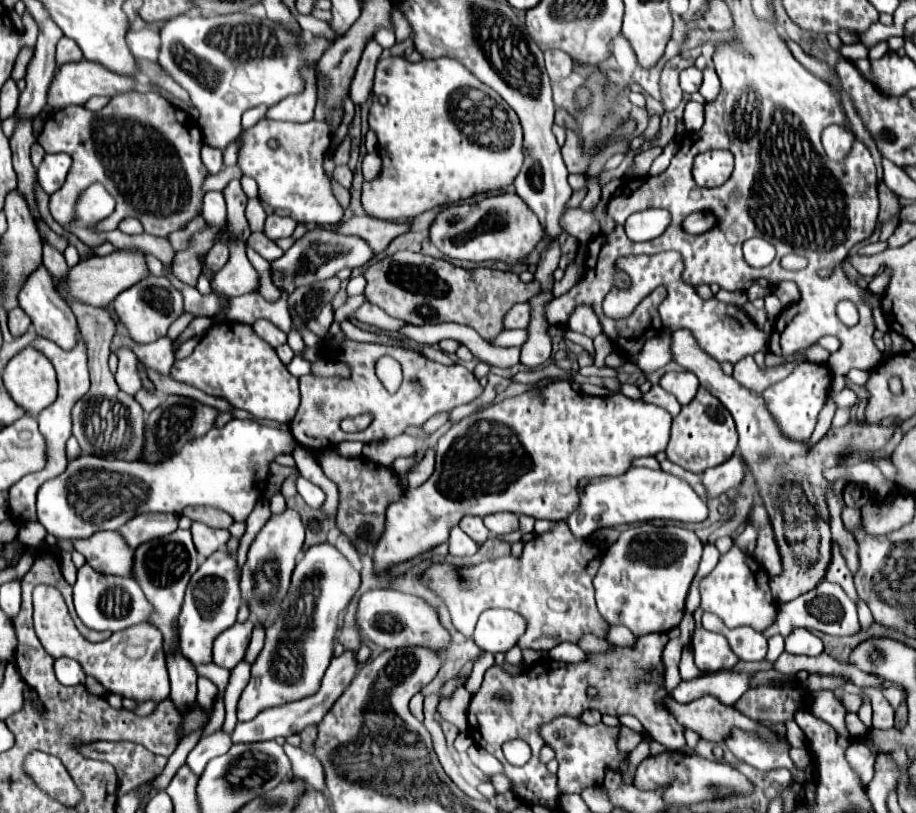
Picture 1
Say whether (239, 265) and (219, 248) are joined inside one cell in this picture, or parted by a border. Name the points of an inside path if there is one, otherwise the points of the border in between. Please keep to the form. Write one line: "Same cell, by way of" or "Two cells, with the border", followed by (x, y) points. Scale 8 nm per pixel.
Two cells, with the border (215, 272), (217, 272), (217, 270), (222, 269), (222, 267), (228, 262), (228, 246)

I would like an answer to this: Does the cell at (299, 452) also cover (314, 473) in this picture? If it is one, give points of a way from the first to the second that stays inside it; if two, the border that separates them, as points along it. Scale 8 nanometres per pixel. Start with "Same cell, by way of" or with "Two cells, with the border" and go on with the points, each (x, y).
Same cell, by way of (304, 463)

